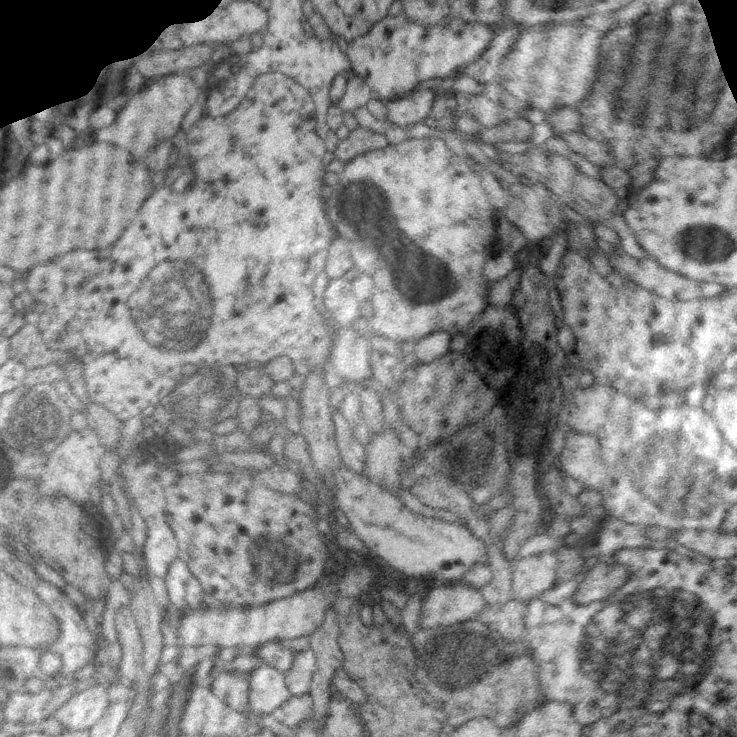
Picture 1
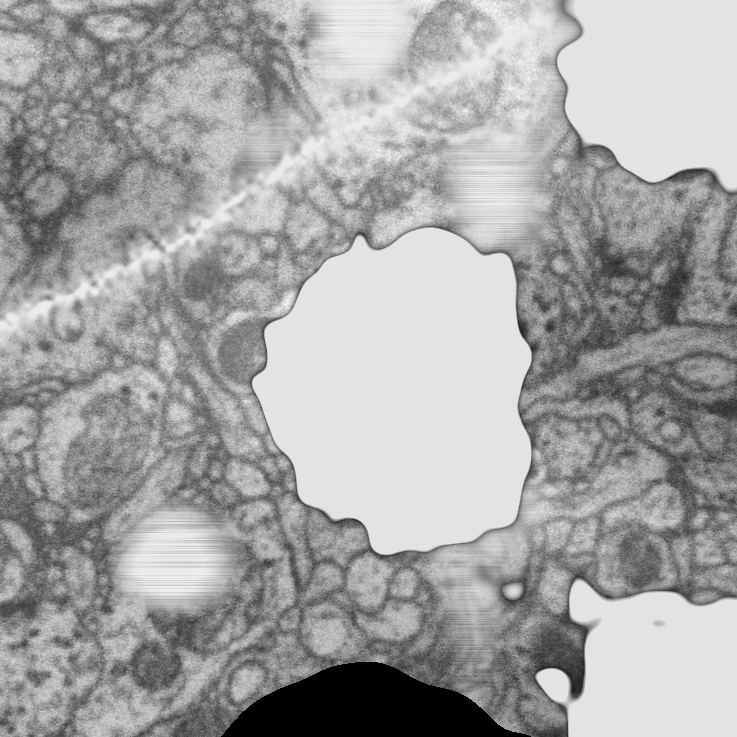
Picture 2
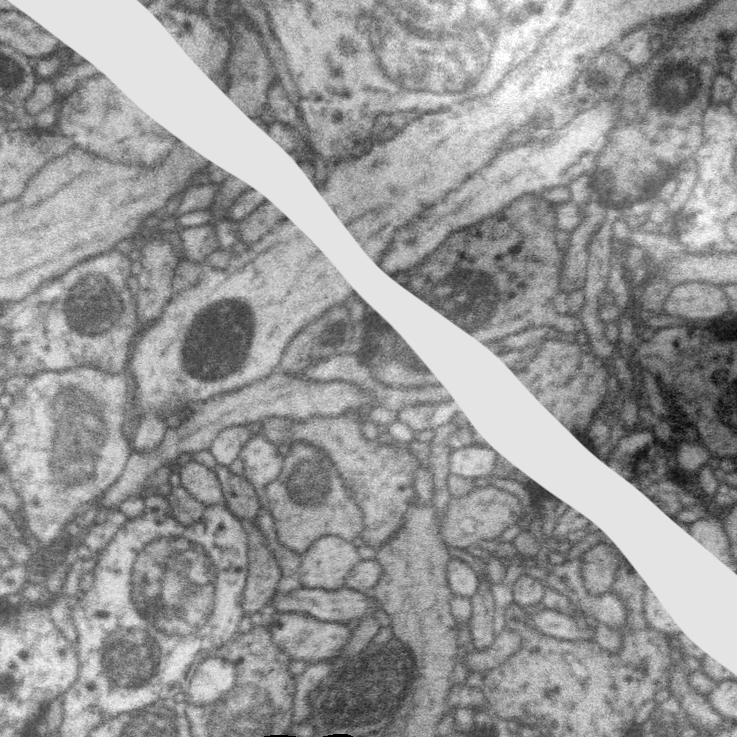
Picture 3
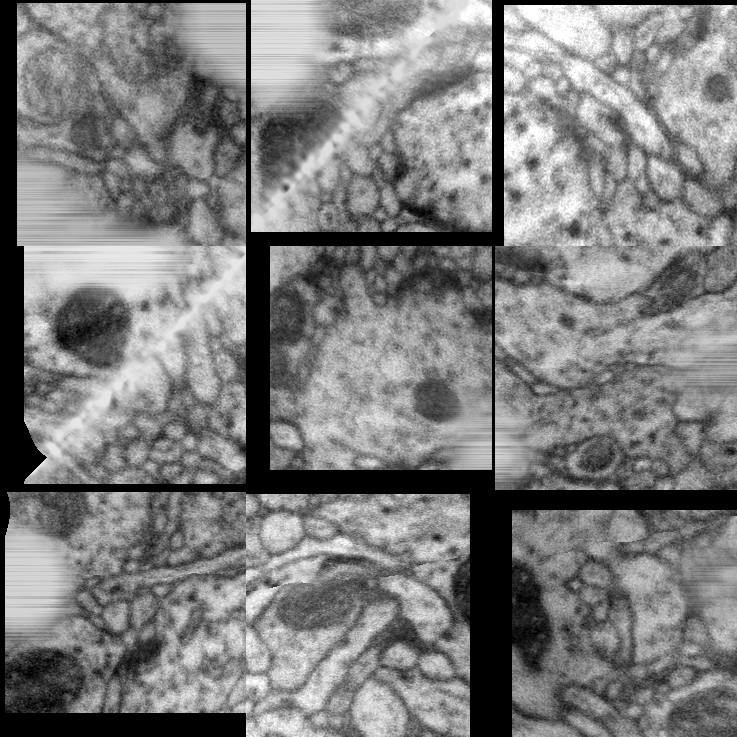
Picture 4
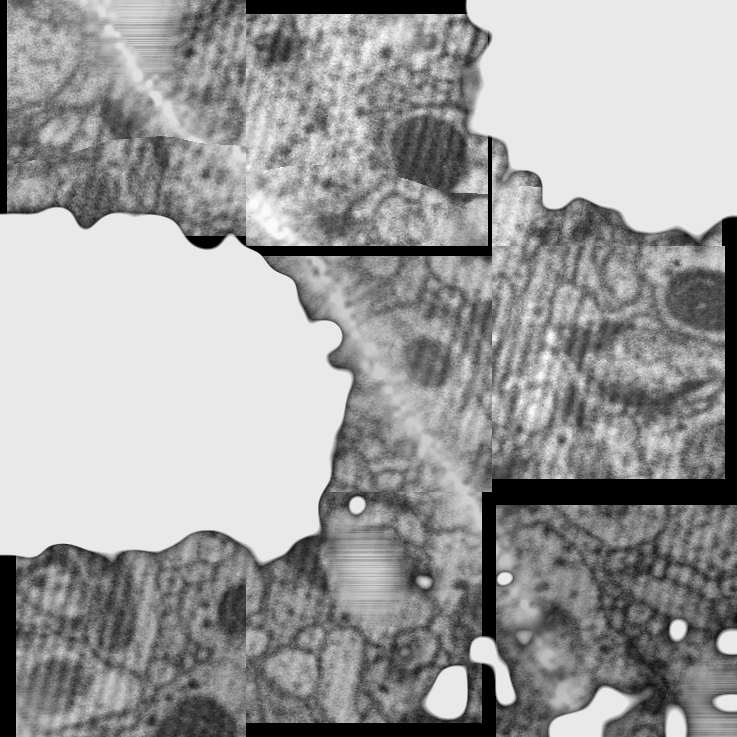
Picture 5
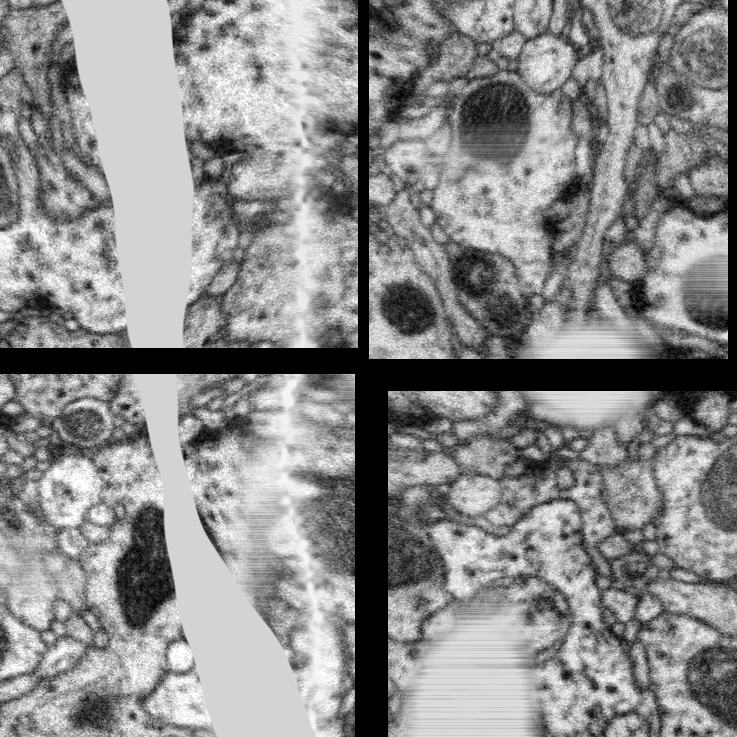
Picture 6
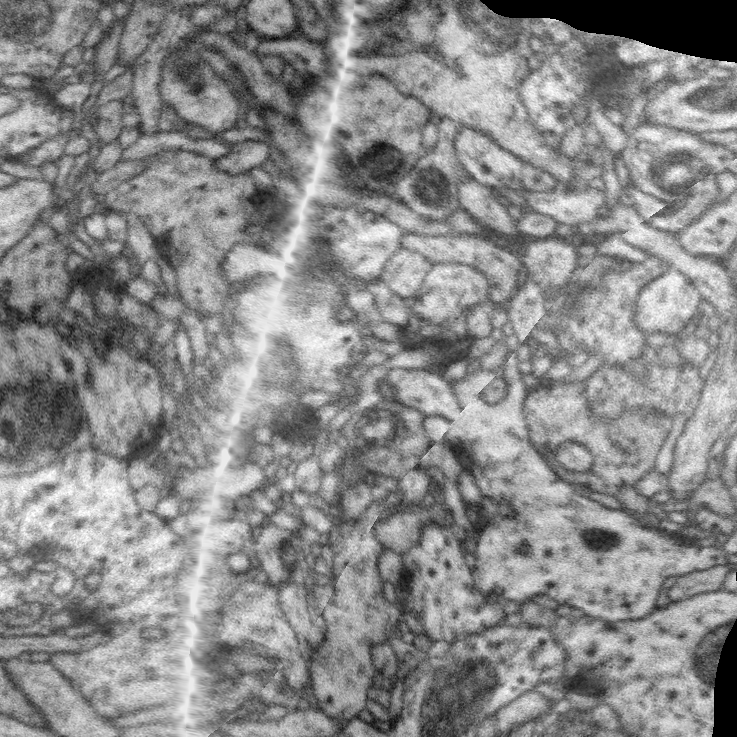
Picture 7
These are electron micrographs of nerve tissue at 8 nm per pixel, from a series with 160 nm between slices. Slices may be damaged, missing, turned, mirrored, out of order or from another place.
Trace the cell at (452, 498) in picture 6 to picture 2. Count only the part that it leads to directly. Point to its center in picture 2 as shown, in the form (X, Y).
(250, 482)

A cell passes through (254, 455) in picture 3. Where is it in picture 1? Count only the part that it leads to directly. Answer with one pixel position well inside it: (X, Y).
(445, 605)

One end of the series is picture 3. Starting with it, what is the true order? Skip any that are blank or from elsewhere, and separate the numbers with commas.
3, 2, 1, 5, 6, 4, 7

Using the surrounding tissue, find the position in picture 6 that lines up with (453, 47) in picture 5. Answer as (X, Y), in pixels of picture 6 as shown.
(523, 13)

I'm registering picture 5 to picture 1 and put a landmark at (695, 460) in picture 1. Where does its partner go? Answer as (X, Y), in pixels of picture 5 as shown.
(618, 459)

